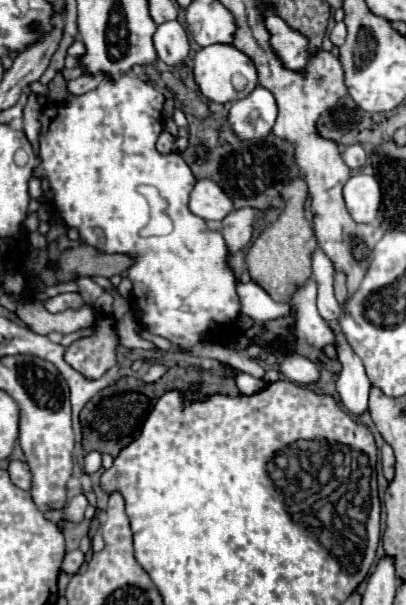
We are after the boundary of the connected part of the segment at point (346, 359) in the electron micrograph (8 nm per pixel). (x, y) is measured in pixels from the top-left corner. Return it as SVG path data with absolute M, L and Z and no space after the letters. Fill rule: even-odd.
M336 343L338 361L342 363L340 377L336 381L338 395L342 399L342 405L350 413L364 413L368 409L368 391L370 391L370 379L366 377L364 365L360 357L348 347L348 343Z

